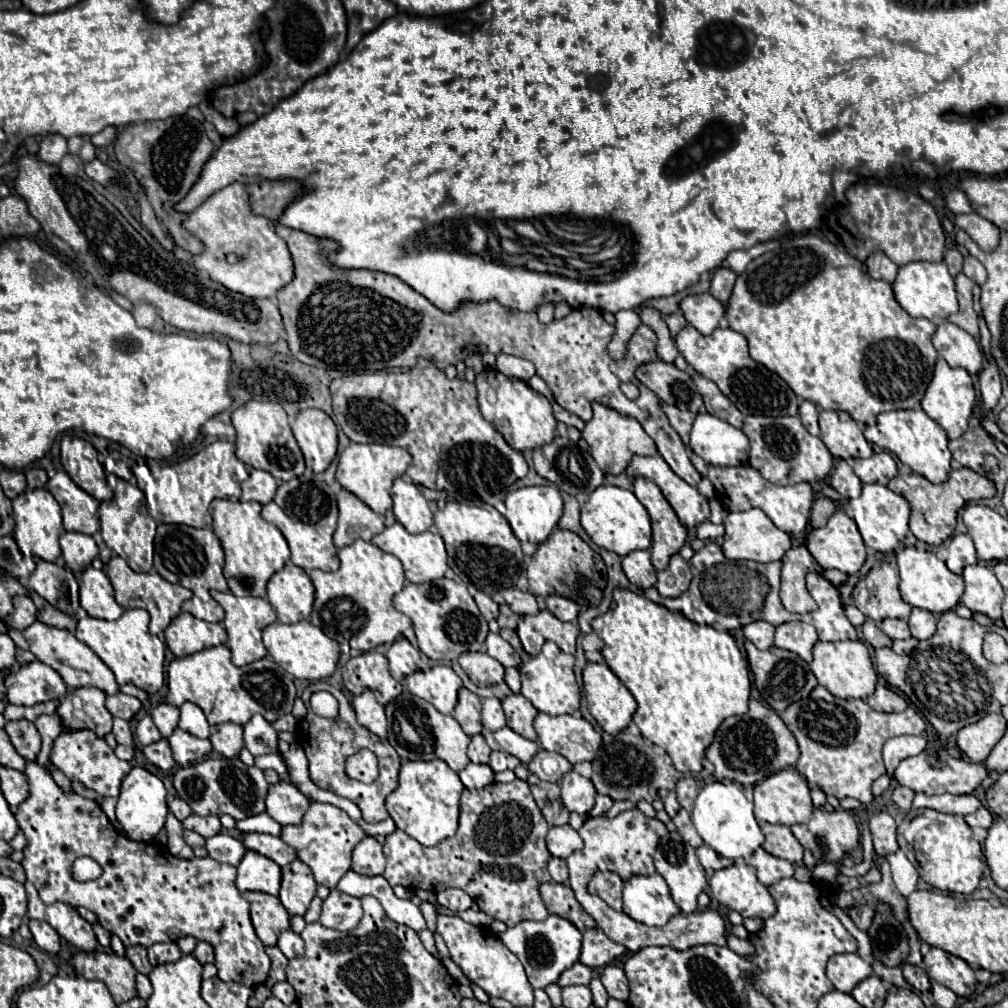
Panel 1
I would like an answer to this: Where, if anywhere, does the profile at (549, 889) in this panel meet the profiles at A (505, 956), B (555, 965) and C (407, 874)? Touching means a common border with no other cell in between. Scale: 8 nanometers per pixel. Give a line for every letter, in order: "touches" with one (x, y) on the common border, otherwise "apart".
A: apart
B: touches (566, 919)
C: touches (541, 895)

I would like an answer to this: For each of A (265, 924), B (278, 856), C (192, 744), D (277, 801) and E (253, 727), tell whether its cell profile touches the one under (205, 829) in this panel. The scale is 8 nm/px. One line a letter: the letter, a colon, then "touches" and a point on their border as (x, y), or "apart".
A: apart
B: apart
C: apart
D: apart
E: apart

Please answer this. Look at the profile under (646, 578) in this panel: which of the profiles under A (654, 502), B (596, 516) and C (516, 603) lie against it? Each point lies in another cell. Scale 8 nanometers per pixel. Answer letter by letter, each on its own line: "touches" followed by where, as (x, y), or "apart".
A: touches (651, 561)
B: touches (635, 549)
C: apart

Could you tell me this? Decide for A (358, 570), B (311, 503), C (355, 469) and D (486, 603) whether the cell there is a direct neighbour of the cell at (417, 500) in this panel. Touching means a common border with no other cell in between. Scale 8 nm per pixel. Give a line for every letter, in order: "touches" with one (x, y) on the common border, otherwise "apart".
A: apart
B: apart
C: touches (391, 488)
D: apart

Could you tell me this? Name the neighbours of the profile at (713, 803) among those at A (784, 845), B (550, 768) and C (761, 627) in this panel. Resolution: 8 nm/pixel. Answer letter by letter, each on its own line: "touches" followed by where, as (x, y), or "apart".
A: touches (763, 833)
B: apart
C: apart

